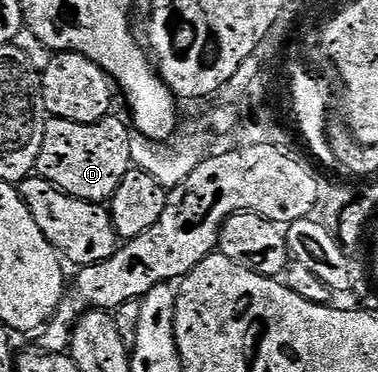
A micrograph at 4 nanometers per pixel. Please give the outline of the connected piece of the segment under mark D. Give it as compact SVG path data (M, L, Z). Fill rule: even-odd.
M107 118L95 124L81 124L47 119L44 126L44 146L40 146L37 175L45 178L60 191L87 200L89 204L109 201L116 186L120 186L124 174L132 171L132 132L127 121L123 120Z

